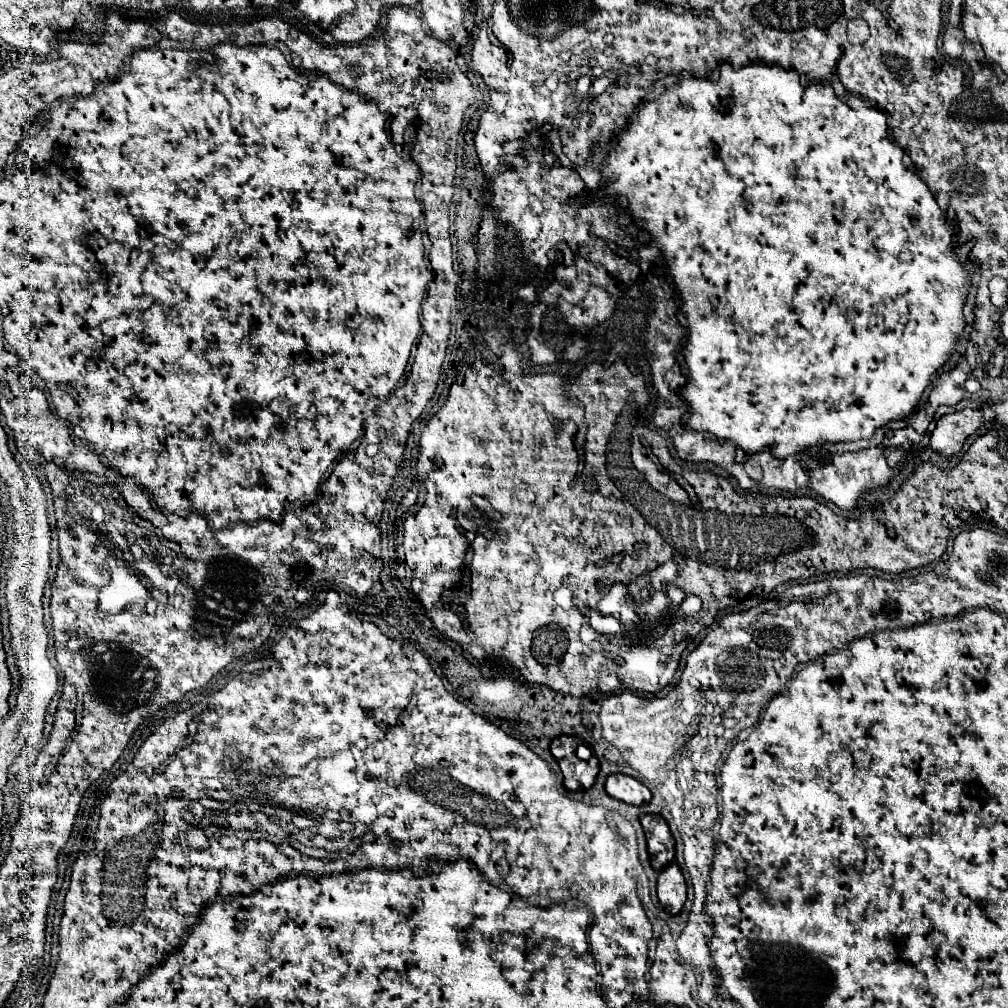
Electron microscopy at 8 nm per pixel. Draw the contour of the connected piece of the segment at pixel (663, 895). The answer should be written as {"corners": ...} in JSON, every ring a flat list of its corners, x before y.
{"corners":[[676,862,668,864,658,876,658,900,668,914,680,914,686,902,686,880]]}

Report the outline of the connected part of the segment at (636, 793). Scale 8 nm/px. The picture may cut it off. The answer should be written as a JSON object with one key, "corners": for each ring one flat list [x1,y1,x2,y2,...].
{"corners":[[610,774,606,780,606,792,608,792,608,796,612,796,616,800,634,804,634,806,650,802,650,798,652,798,650,790,642,782,638,782,632,776,624,776,624,774]]}

